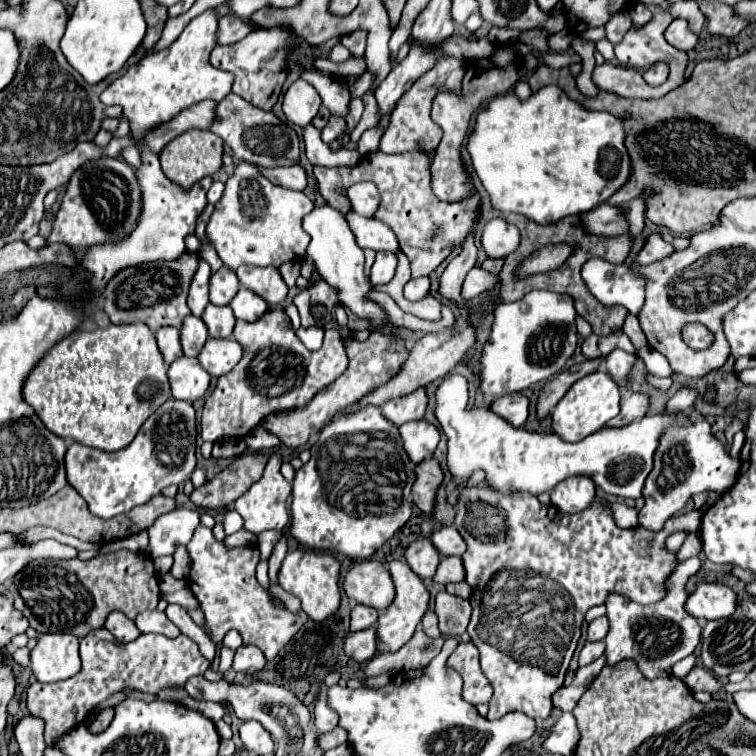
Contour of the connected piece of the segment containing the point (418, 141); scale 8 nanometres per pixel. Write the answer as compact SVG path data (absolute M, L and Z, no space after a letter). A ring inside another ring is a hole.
M442 54L442 58L438 58L436 66L430 68L426 74L422 74L412 88L398 100L396 108L390 114L390 124L386 128L386 132L380 138L380 150L384 153L404 153L407 151L417 150L424 154L432 154L432 150L438 146L440 138L442 138L442 130L430 120L430 104L434 94L438 94L438 90L454 90L460 92L460 82L462 82L462 74L464 74L464 62Z

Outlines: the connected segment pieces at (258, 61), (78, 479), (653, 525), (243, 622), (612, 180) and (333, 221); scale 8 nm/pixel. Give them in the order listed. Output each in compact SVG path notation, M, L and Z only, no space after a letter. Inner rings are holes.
M256 28L246 38L230 46L216 46L210 54L210 62L226 72L234 74L232 92L242 96L246 102L260 110L272 110L278 100L280 88L286 78L286 48L292 40L292 32L288 28Z
M170 398L142 424L142 430L138 430L136 438L130 442L128 448L122 448L116 452L104 452L104 450L88 448L84 444L74 442L66 450L64 466L66 466L68 484L86 500L86 504L94 516L112 518L112 516L124 514L124 512L132 510L134 506L140 506L140 504L148 502L152 496L160 494L162 488L190 480L190 474L196 468L196 412L190 402Z
M690 414L692 424L688 428L674 428L662 436L662 442L654 454L654 468L646 478L642 496L644 506L638 514L638 524L646 530L660 532L664 522L678 514L686 502L704 490L726 492L736 480L740 462L732 458L720 440L716 440L710 432L710 424L700 414Z
M198 526L194 538L186 546L192 570L188 574L188 586L200 602L200 608L206 616L206 624L210 628L210 638L214 644L222 642L224 634L230 628L236 628L244 644L258 646L266 660L274 660L278 652L292 640L292 636L306 622L306 614L292 614L288 610L280 610L270 602L268 592L256 580L256 564L258 564L258 548L256 546L240 546L226 550L222 542L216 542L212 530L206 526Z
M544 86L524 102L516 94L492 98L476 118L468 152L496 210L522 214L536 224L552 224L604 204L630 180L632 160L624 142L626 128L620 118L610 112L590 112L570 100L558 86Z
M326 204L324 206L314 206L314 210L304 216L302 226L312 238L306 254L314 260L322 278L328 284L332 284L334 288L340 290L340 304L350 308L354 314L358 314L362 318L368 318L372 322L370 328L386 322L386 314L382 312L382 308L372 304L372 302L366 302L366 292L372 288L372 284L364 276L364 252L362 252L362 248L358 248L358 244L354 240L354 234L350 232L348 222L342 216L342 212L326 206Z

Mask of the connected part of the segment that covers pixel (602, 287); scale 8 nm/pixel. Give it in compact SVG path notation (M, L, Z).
M592 258L584 264L586 288L606 308L624 306L632 314L638 314L644 302L644 278L632 276L628 266L610 264L600 258Z

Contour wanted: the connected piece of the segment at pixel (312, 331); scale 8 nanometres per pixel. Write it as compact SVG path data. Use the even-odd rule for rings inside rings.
M300 328L296 334L308 350L320 350L322 336L324 336L322 328Z

